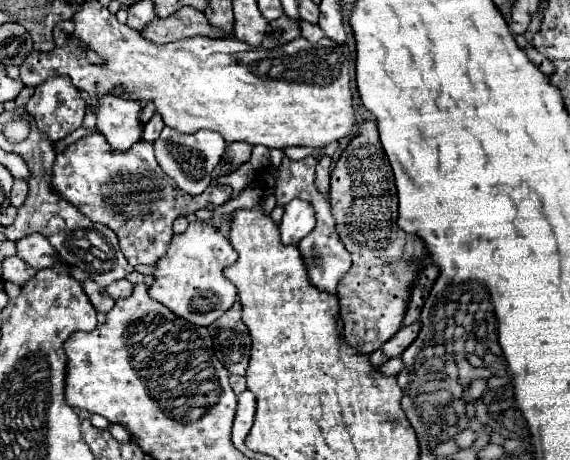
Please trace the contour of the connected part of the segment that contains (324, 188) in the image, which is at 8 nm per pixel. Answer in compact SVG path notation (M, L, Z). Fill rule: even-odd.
M322 158L316 166L316 188L324 194L324 198L330 198L328 196L328 190L330 190L330 164L332 164L332 158Z

